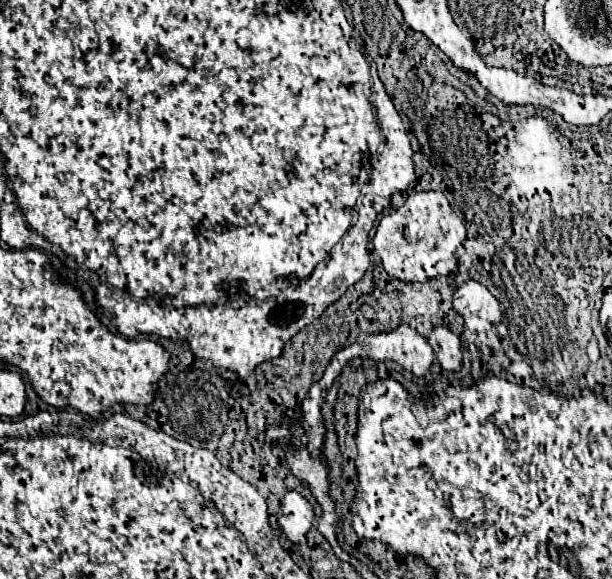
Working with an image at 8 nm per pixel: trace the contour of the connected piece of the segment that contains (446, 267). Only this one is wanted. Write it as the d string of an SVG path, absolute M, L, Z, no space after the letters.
M421 191L407 197L407 201L397 209L397 213L389 213L381 219L377 227L377 235L373 239L373 247L383 261L385 271L401 281L427 281L437 275L449 275L457 269L455 249L465 239L465 225L451 209L447 197L441 191Z

